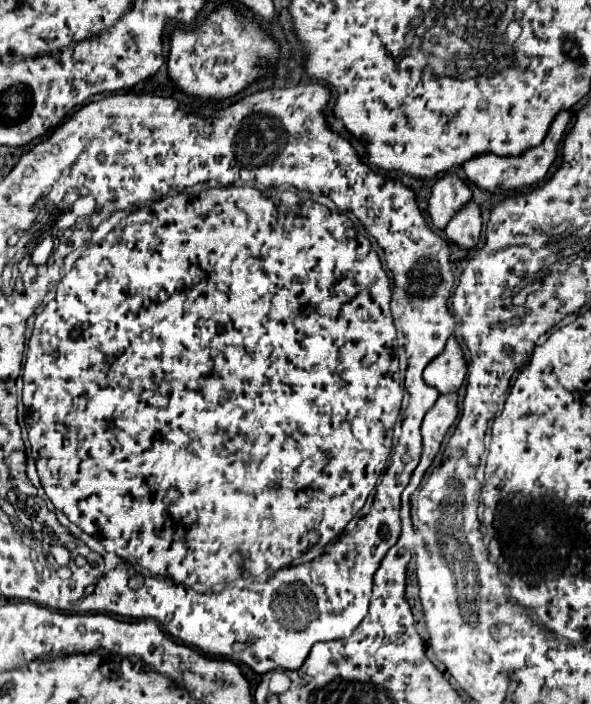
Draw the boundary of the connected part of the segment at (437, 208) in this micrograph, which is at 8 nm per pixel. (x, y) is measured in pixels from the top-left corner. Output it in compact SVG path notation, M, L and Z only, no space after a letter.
M452 172L442 176L434 186L432 186L432 196L430 196L430 218L432 224L440 230L446 228L446 224L456 216L458 210L462 210L472 198L470 188Z

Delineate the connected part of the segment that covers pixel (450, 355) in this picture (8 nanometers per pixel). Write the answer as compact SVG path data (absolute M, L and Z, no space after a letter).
M450 336L444 352L436 356L424 370L424 382L438 390L440 396L458 392L466 378L466 360L454 336Z

